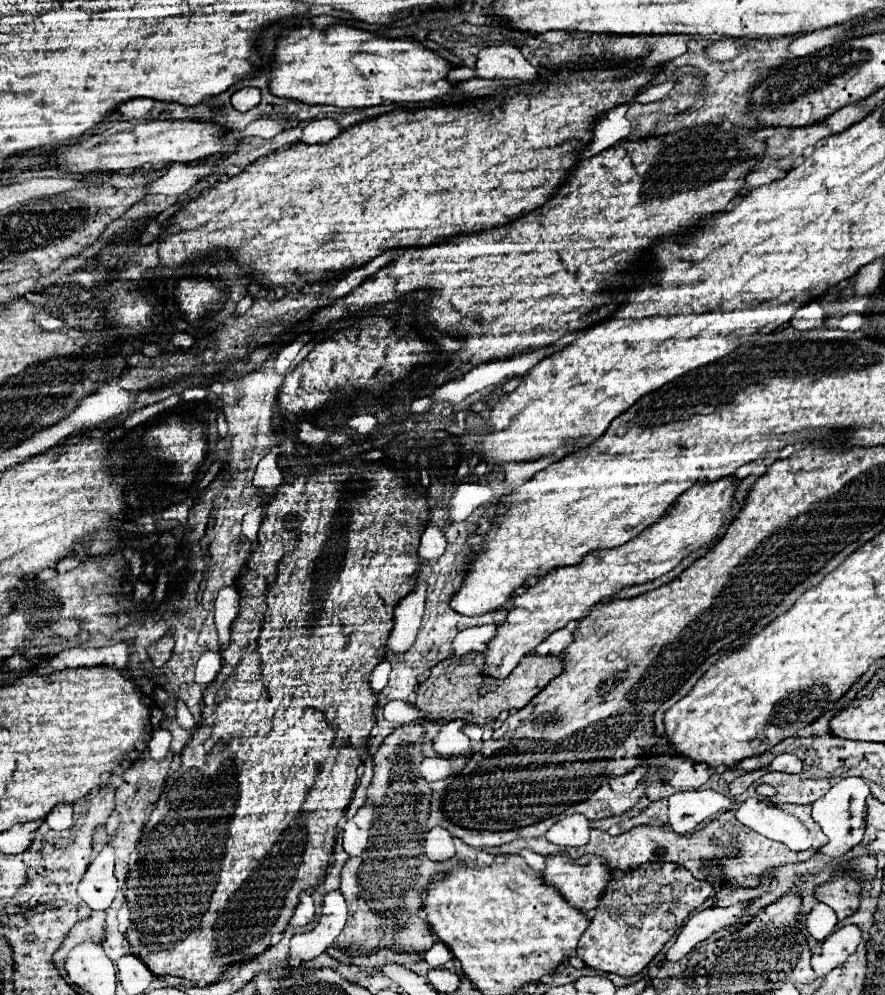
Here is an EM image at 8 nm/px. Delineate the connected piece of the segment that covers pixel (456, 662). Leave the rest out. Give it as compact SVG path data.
M465 654L461 658L451 656L431 668L431 676L417 688L415 706L423 710L427 720L431 722L451 722L451 720L465 720L469 724L483 726L487 722L495 722L501 712L519 710L533 696L537 696L549 680L557 678L563 672L563 664L559 656L523 656L517 668L503 680L487 678L481 674L483 670L483 654Z

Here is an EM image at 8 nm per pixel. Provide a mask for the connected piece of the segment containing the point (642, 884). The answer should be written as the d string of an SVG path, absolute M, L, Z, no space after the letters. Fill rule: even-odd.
M651 862L635 868L629 876L617 876L609 882L589 928L583 932L577 956L591 968L631 978L659 954L659 950L677 934L685 920L717 890L717 886L697 882L689 870L669 862Z

